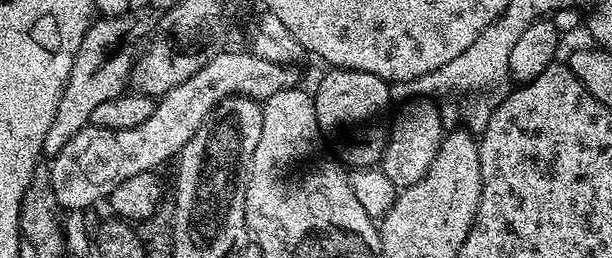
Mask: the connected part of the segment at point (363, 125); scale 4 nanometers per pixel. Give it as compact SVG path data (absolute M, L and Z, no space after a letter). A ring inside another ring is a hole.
M330 68L328 72L329 74L318 83L317 93L312 94L315 115L322 134L328 140L329 137L333 140L338 153L336 156L346 166L353 169L376 166L385 153L387 140L385 112L389 109L390 82L367 71Z

